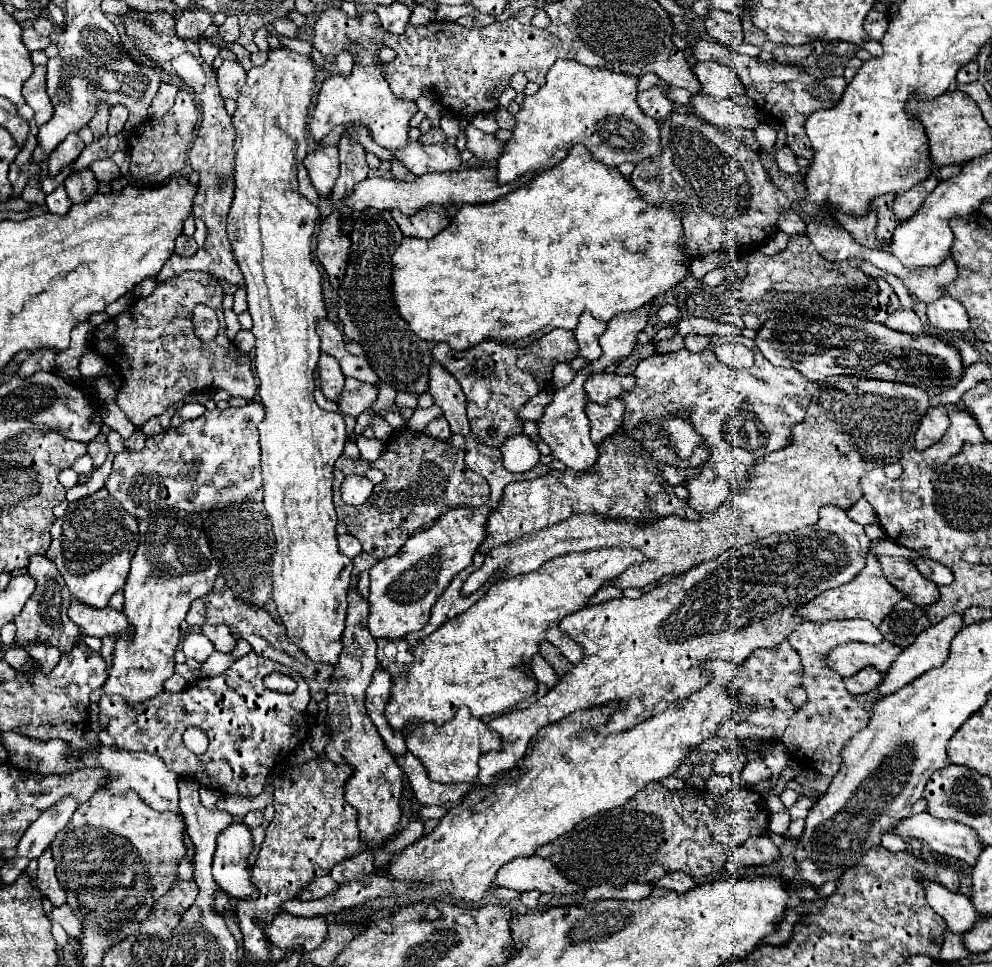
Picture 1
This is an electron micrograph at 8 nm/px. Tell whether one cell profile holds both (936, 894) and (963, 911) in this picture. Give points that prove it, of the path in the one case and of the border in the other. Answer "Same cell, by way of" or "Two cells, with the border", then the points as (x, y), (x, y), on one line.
Same cell, by way of (962, 911)

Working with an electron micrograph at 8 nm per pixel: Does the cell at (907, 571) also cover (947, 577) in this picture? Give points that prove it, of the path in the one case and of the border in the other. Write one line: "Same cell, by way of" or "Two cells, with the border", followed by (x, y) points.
Two cells, with the border (914, 561), (919, 572), (925, 578), (935, 582), (939, 587)

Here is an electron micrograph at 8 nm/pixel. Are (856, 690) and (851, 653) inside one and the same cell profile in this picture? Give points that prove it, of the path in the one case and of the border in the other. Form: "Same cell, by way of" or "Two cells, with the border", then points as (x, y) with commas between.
Two cells, with the border (843, 677), (854, 676), (863, 668), (870, 667), (874, 668), (874, 671), (879, 672), (879, 674), (882, 677)

